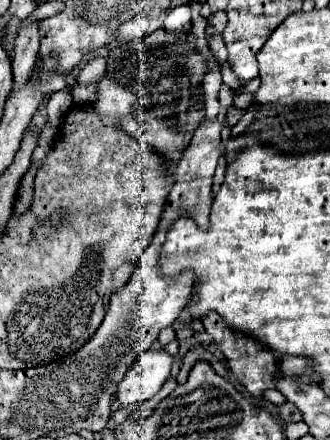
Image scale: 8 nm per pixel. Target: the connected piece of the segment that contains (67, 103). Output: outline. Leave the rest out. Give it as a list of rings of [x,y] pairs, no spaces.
[[[70,87],[60,91],[60,93],[52,93],[46,101],[46,109],[48,109],[48,121],[58,127],[64,113],[72,107],[72,95],[70,95]]]

